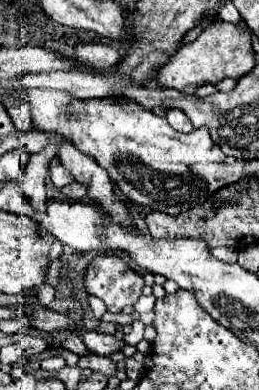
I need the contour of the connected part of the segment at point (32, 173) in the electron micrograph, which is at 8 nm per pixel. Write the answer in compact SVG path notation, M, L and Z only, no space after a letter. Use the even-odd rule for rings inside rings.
M48 142L40 154L32 154L30 164L20 178L20 184L26 192L26 196L30 198L30 204L34 204L34 208L38 208L38 210L42 210L46 206L46 184L44 184L44 180L48 174L48 164L56 156L56 148L58 148L56 142Z

